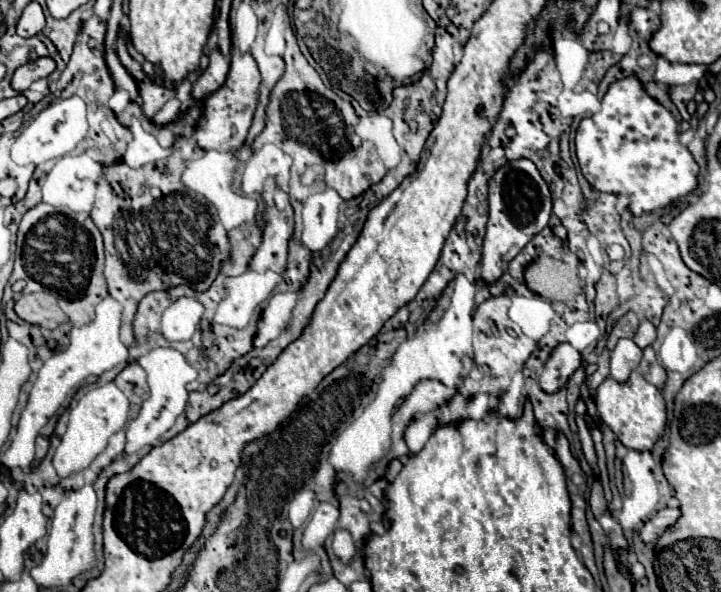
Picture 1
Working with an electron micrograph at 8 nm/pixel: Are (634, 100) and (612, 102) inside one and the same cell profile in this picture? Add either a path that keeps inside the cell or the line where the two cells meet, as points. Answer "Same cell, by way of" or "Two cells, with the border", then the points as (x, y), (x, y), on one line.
Same cell, by way of (623, 97)

